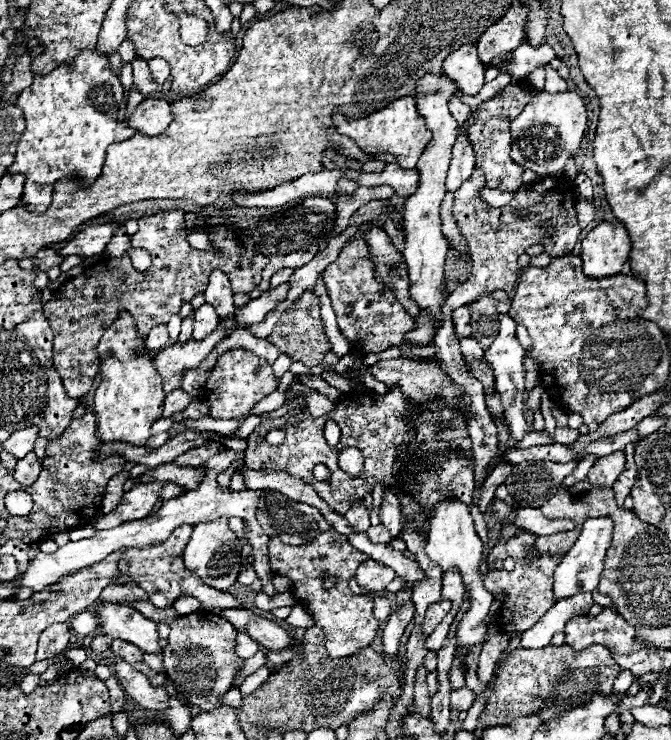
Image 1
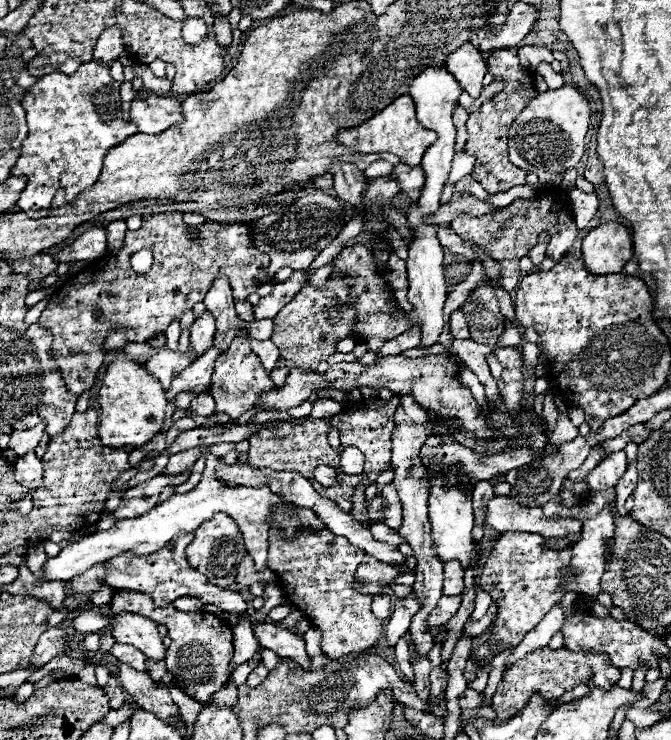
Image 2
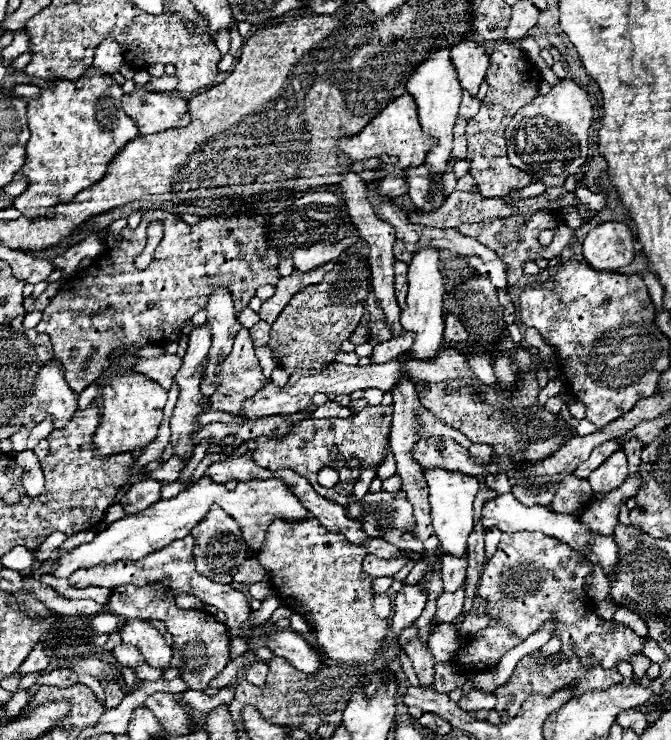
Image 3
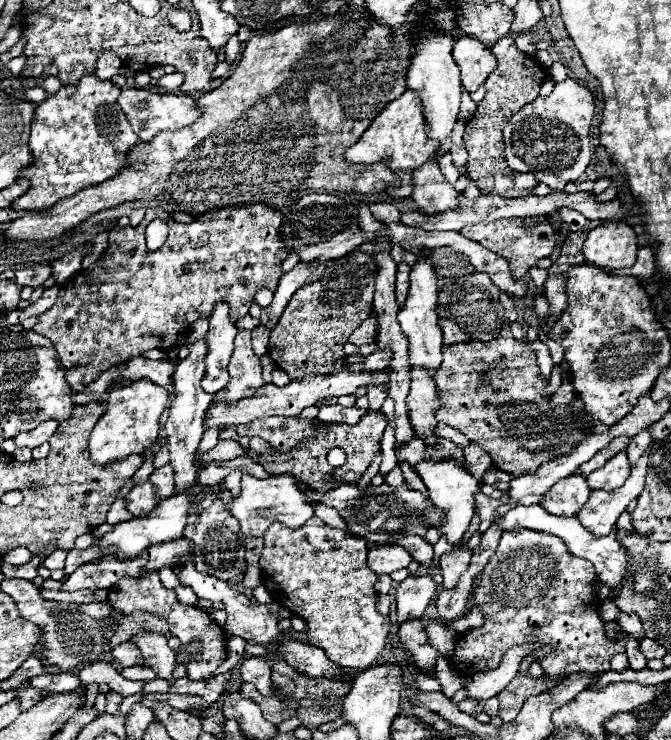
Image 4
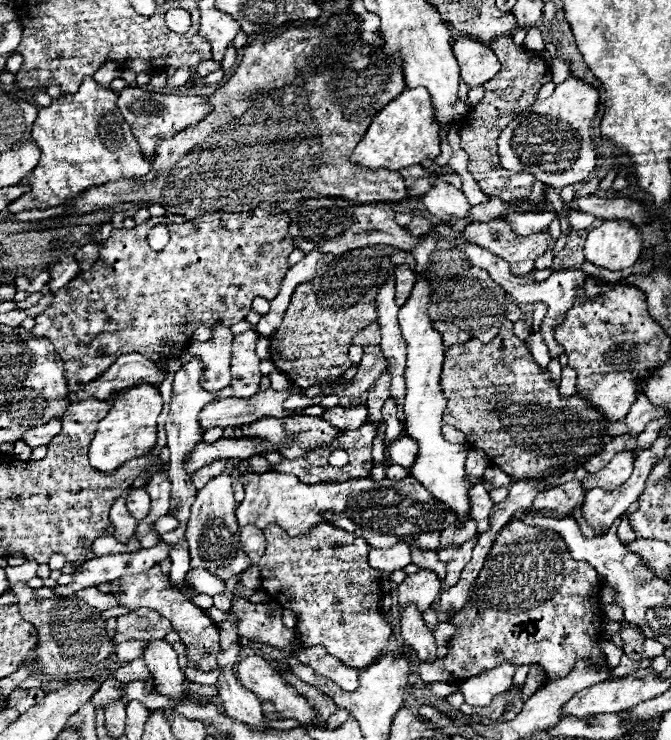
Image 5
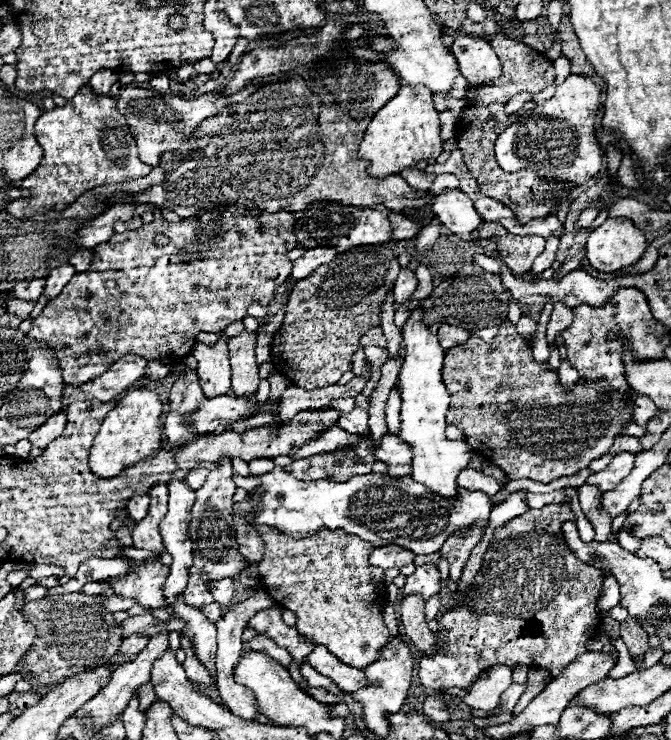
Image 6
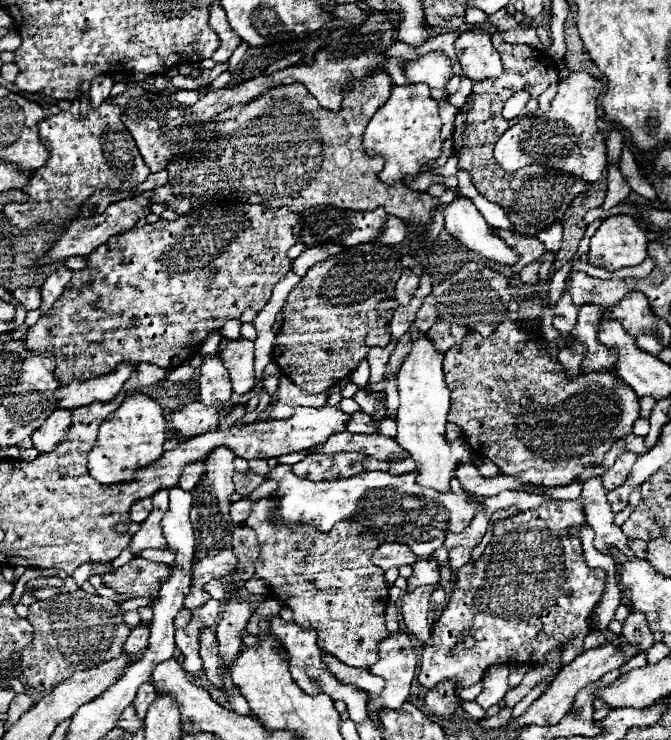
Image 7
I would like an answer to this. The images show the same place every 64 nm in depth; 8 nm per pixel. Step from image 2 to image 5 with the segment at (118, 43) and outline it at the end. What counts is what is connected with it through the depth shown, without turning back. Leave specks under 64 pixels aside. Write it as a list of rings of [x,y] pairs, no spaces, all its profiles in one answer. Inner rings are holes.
[[[106,62],[92,78],[96,78],[96,82],[100,82],[100,86],[110,86],[110,82],[116,80],[116,78],[120,78],[120,74],[122,74],[122,70],[120,70],[118,64]]]

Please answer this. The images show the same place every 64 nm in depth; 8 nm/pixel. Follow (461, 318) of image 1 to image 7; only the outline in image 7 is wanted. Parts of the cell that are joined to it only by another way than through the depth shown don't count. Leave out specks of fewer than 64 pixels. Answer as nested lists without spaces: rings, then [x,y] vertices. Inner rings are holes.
[[[436,322],[426,336],[432,340],[436,352],[444,354],[450,350],[452,344],[458,344],[464,340],[468,330],[464,330],[464,326],[456,326],[456,324],[448,324],[448,322]]]

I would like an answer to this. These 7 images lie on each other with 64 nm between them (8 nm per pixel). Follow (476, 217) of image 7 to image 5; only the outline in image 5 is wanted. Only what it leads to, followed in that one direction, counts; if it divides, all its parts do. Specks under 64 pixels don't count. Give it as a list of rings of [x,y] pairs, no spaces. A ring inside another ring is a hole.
[[[434,176],[434,178],[436,178],[434,188],[420,198],[426,210],[432,216],[440,218],[442,222],[452,222],[456,218],[468,218],[472,206],[466,200],[464,192],[446,184],[440,176]]]

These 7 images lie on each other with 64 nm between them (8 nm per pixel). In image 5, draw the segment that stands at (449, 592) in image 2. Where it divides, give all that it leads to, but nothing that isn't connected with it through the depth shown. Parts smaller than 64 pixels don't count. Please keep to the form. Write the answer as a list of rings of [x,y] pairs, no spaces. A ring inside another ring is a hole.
[[[478,534],[470,540],[466,540],[464,544],[456,546],[456,544],[448,544],[444,548],[438,550],[438,556],[442,562],[446,562],[446,586],[454,586],[460,580],[460,572],[464,570],[464,566],[470,562],[472,558],[472,548],[478,542]]]

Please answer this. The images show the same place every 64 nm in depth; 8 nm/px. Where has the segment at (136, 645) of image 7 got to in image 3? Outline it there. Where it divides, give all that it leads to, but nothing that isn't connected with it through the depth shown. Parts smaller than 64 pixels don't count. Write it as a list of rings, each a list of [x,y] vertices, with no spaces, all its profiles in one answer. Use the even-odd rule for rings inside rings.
[[[128,644],[116,646],[116,648],[112,650],[112,654],[114,654],[114,658],[116,658],[122,666],[126,666],[126,668],[136,668],[138,664],[144,662],[144,656],[142,656],[134,646],[128,646]]]

